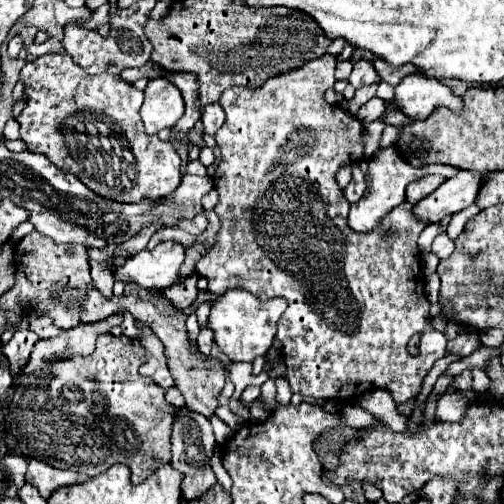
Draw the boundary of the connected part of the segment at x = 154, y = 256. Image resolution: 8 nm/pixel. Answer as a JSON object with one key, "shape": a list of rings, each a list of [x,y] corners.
{"shape":[[[162,242],[154,250],[142,250],[140,254],[126,258],[126,262],[114,268],[114,280],[124,284],[134,282],[142,288],[166,288],[170,280],[178,278],[178,270],[184,262],[184,248],[176,242]]]}

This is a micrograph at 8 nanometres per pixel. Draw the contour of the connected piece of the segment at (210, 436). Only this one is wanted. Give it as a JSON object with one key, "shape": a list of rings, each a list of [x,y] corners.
{"shape":[[[182,408],[176,412],[176,420],[172,426],[172,468],[176,468],[184,480],[182,480],[182,492],[186,500],[200,500],[216,482],[216,474],[212,472],[210,458],[214,448],[214,432],[210,422],[204,416],[198,416],[196,412],[190,412],[188,408]]]}

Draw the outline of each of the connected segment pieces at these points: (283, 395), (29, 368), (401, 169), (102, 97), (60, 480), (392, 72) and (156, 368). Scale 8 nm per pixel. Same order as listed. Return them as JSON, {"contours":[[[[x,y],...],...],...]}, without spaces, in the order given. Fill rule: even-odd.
{"contours":[[[[283,376],[274,379],[276,385],[276,400],[280,405],[290,404],[293,392],[287,380]]],[[[124,310],[108,316],[106,320],[100,320],[100,322],[92,322],[92,324],[80,324],[80,326],[74,326],[70,330],[64,330],[60,336],[56,338],[48,338],[48,340],[38,340],[34,350],[32,350],[32,356],[30,356],[30,362],[26,364],[26,368],[22,370],[22,374],[16,378],[16,382],[12,384],[10,392],[14,392],[16,384],[20,380],[24,380],[24,376],[30,376],[34,370],[38,370],[44,362],[54,362],[54,360],[62,360],[62,358],[70,358],[70,356],[86,356],[90,352],[94,352],[94,344],[96,344],[96,338],[100,334],[106,334],[110,332],[112,326],[120,326],[122,324],[122,318],[124,318]]],[[[388,146],[384,150],[380,150],[370,162],[368,162],[368,172],[366,172],[366,192],[362,196],[362,200],[358,200],[356,204],[350,206],[350,212],[348,212],[348,226],[354,230],[354,232],[368,232],[368,230],[374,230],[382,218],[394,210],[396,206],[400,206],[404,202],[404,190],[410,182],[414,180],[420,180],[422,178],[422,168],[412,168],[410,164],[406,164],[406,160],[400,158],[398,150],[394,146]]],[[[60,52],[44,54],[28,62],[22,70],[22,80],[28,102],[16,120],[20,124],[22,140],[28,144],[30,152],[44,154],[62,172],[68,170],[70,174],[80,178],[90,190],[116,202],[140,202],[144,196],[160,198],[178,188],[182,160],[174,144],[164,142],[158,136],[146,134],[138,114],[144,94],[126,80],[122,80],[118,74],[90,76],[82,72],[82,68],[78,68],[78,64],[74,64],[68,54]],[[104,116],[110,118],[110,124],[114,124],[114,128],[120,128],[122,136],[126,136],[130,144],[130,152],[134,152],[136,178],[130,186],[112,186],[104,182],[104,172],[98,164],[90,130],[102,124]]],[[[30,458],[28,460],[28,472],[26,472],[26,482],[32,484],[42,498],[50,498],[56,488],[62,486],[74,486],[74,484],[84,484],[88,476],[72,472],[72,470],[58,470],[50,468],[48,464]]],[[[376,60],[376,62],[374,62],[374,68],[376,68],[378,76],[380,76],[384,82],[392,84],[392,86],[396,86],[404,76],[416,72],[416,68],[414,68],[412,64],[404,64],[404,66],[400,66],[400,68],[392,68],[392,66],[386,64],[384,60]]],[[[138,322],[138,328],[144,332],[144,336],[140,338],[140,342],[146,348],[146,364],[140,366],[140,372],[142,372],[142,376],[152,378],[158,386],[162,386],[164,390],[168,390],[170,386],[174,386],[174,378],[170,374],[168,358],[164,354],[162,342],[158,340],[158,336],[154,336],[154,332],[150,332],[148,326],[144,326],[144,324]]]]}

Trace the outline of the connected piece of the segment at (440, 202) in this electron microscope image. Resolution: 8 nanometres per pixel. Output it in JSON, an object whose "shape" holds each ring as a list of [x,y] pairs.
{"shape":[[[468,170],[458,172],[440,188],[436,188],[434,194],[426,196],[426,200],[414,204],[414,216],[418,216],[418,220],[422,220],[424,224],[436,224],[444,216],[468,208],[476,200],[484,178],[484,174],[472,174]]]}

